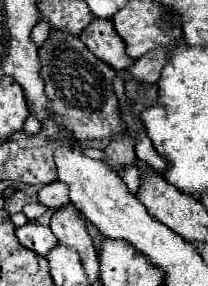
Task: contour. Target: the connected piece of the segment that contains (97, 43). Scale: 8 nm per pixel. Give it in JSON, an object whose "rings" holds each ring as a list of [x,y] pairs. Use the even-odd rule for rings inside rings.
{"rings":[[[94,16],[92,22],[80,32],[80,40],[90,50],[96,50],[96,56],[102,58],[104,62],[112,64],[116,70],[124,70],[130,64],[134,64],[134,60],[126,56],[126,52],[124,52],[126,46],[122,42],[122,38],[118,38],[110,20],[102,20],[102,18]]]}

